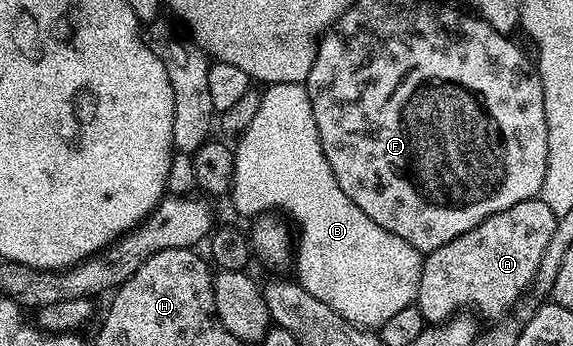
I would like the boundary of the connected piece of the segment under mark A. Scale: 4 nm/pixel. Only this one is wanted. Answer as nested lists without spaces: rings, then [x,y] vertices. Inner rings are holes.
[[[540,198],[515,202],[499,214],[491,214],[467,234],[459,234],[422,259],[415,306],[430,325],[444,324],[462,310],[486,316],[489,322],[508,317],[505,315],[520,302],[521,295],[530,291],[556,225],[556,214]]]

